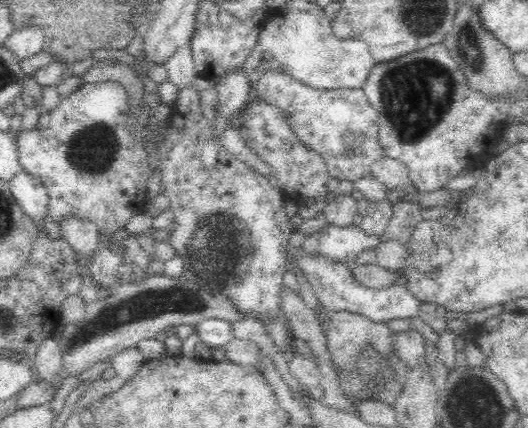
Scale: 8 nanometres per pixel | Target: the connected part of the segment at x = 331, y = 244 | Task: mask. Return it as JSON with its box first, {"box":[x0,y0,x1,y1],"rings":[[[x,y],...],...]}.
{"box":[317,224,381,263],"rings":[[[356,224],[343,228],[325,225],[317,232],[319,253],[334,263],[347,263],[363,250],[375,250],[381,244],[378,237],[367,237]]]}

